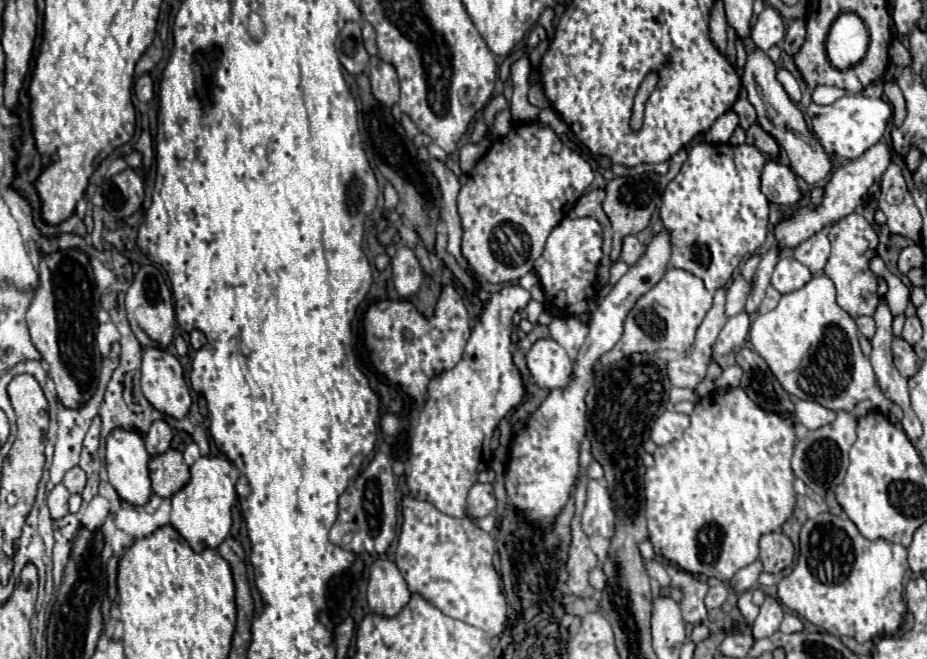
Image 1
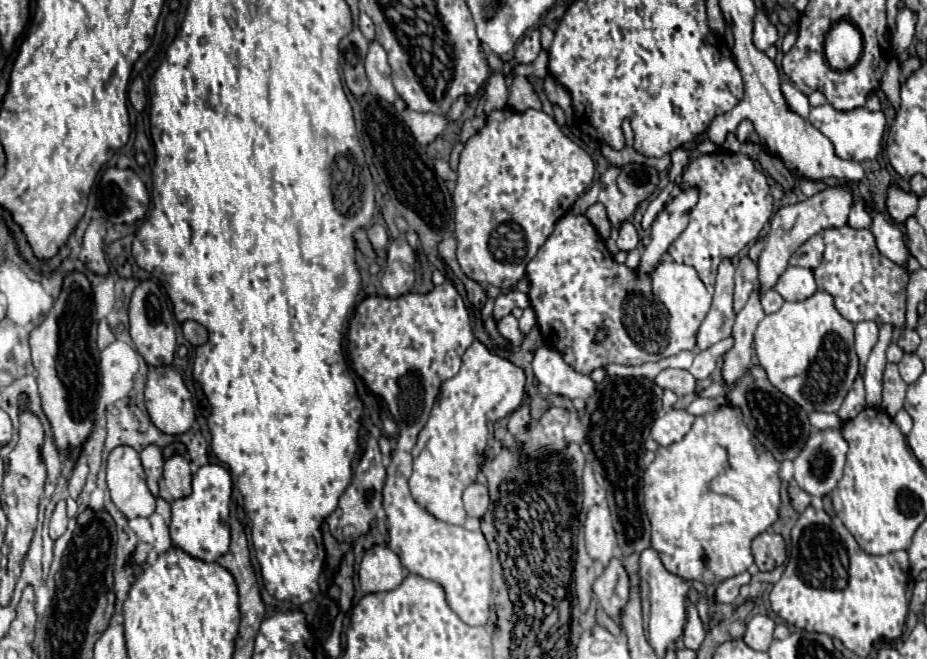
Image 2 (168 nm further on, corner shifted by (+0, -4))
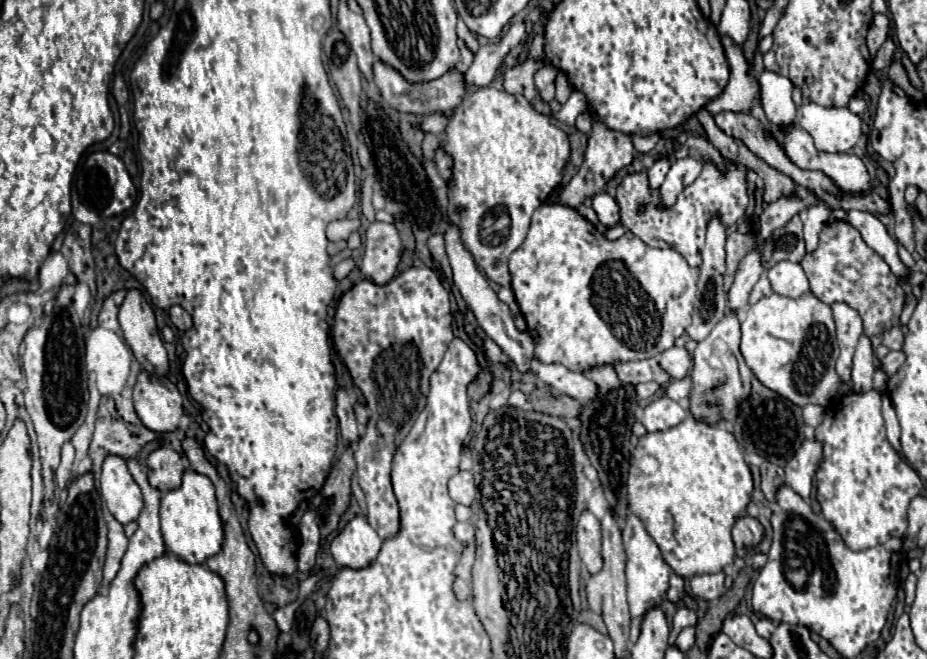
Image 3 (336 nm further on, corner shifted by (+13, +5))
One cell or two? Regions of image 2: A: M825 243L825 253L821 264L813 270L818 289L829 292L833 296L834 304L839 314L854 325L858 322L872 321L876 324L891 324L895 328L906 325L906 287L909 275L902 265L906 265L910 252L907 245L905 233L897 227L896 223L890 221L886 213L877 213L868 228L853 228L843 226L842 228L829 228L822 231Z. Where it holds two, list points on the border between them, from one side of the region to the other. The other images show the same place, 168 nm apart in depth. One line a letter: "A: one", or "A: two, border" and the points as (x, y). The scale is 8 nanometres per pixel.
A: two, border (870, 227), (869, 230), (872, 233), (877, 250), (886, 258), (901, 265)

